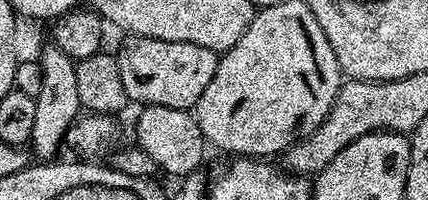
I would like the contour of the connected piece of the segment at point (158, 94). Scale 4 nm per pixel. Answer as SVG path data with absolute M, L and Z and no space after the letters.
M140 35L124 40L123 48L117 51L121 82L125 84L128 100L143 107L169 105L169 109L182 111L194 108L201 93L205 93L205 85L213 81L213 73L220 60L216 52L185 41L157 41Z

